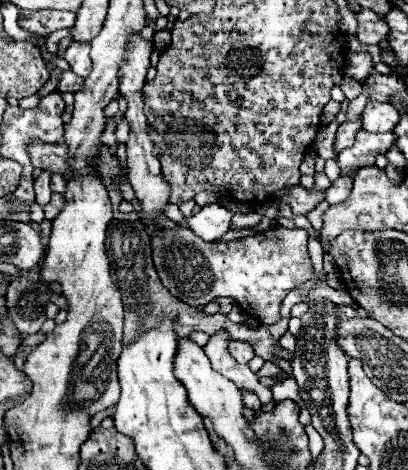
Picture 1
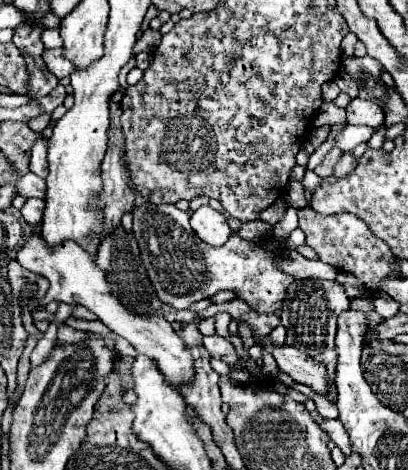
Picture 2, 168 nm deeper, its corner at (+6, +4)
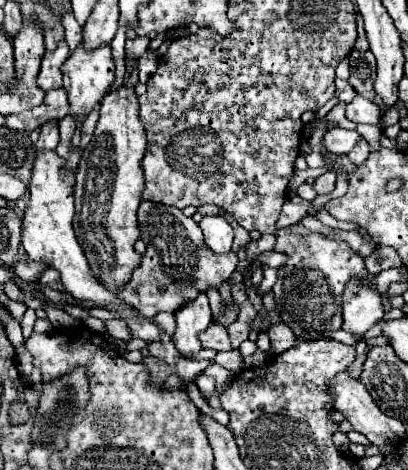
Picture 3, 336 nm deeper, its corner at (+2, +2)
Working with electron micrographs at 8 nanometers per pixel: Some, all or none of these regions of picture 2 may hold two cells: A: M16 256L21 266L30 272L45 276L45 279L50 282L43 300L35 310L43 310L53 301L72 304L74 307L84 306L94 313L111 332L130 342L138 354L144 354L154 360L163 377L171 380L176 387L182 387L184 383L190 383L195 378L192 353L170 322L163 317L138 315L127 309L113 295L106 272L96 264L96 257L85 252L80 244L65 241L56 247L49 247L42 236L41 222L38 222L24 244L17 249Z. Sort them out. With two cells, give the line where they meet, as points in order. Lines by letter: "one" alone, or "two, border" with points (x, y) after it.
A: one

